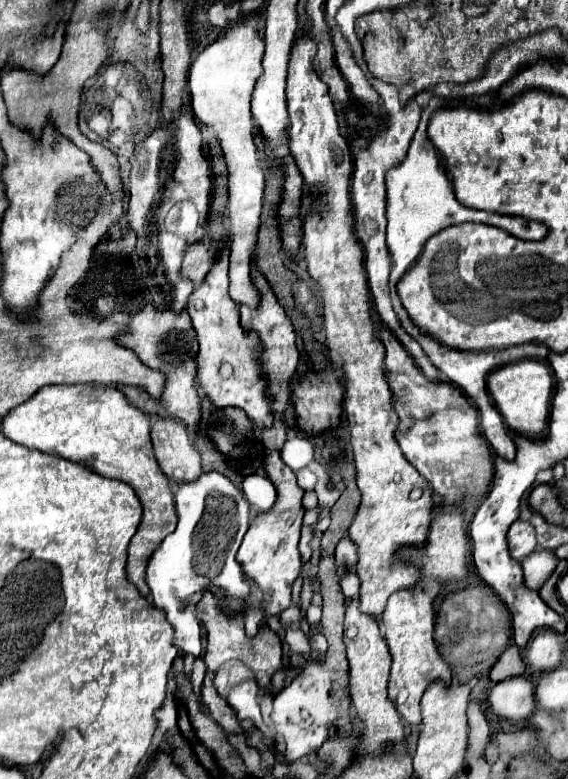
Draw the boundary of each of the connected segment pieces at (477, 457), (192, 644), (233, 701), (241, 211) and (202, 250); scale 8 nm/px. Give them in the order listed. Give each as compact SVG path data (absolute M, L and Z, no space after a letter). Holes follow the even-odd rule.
M420 375L420 419L412 419L410 423L408 433L396 433L396 439L406 459L426 477L434 495L444 503L454 503L460 497L482 501L492 481L494 463L490 447L478 429L478 411L468 397L450 383L432 383ZM424 435L436 435L436 441L426 445L422 443Z
M206 471L196 481L178 485L178 491L174 493L174 507L178 525L174 533L166 535L158 549L154 549L154 553L150 555L146 565L146 583L150 587L154 605L158 609L164 609L172 627L182 627L174 629L176 647L180 647L180 651L188 655L198 657L202 651L198 619L176 617L176 613L182 611L184 599L188 599L196 591L208 589L210 585L218 585L222 597L248 597L250 583L242 571L242 565L236 561L236 551L250 527L250 505L246 503L242 491L226 475L218 471Z
M246 681L246 683L240 683L240 685L232 687L232 691L230 691L230 695L228 695L226 699L228 699L228 703L234 707L234 711L236 711L238 719L250 719L250 721L254 721L254 725L256 725L256 727L258 727L266 737L270 737L270 735L268 735L268 731L266 731L266 725L262 723L260 707L258 707L256 695L258 695L258 685L256 685L256 681Z
M238 25L228 29L220 39L208 45L194 61L194 71L190 67L188 87L192 113L200 123L214 129L222 153L228 165L228 211L230 211L230 297L236 303L256 307L258 291L250 279L250 263L254 259L256 233L260 227L262 191L264 191L264 167L256 157L256 145L252 141L254 117L250 111L252 89L256 79L262 75L262 53L264 39L256 25Z
M200 241L200 243L194 243L196 247L194 249L188 249L188 253L184 255L184 261L182 261L182 269L180 269L180 275L184 279L190 279L194 283L194 287L200 287L204 283L204 277L212 265L210 261L210 241Z

